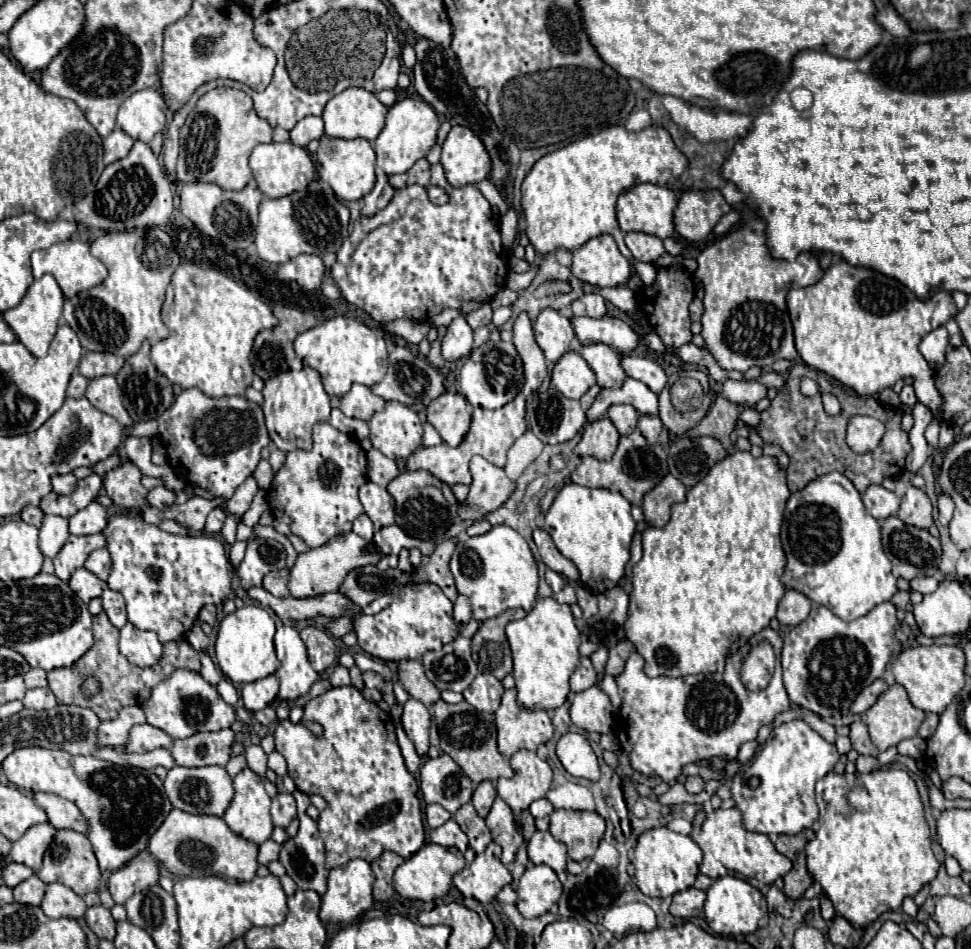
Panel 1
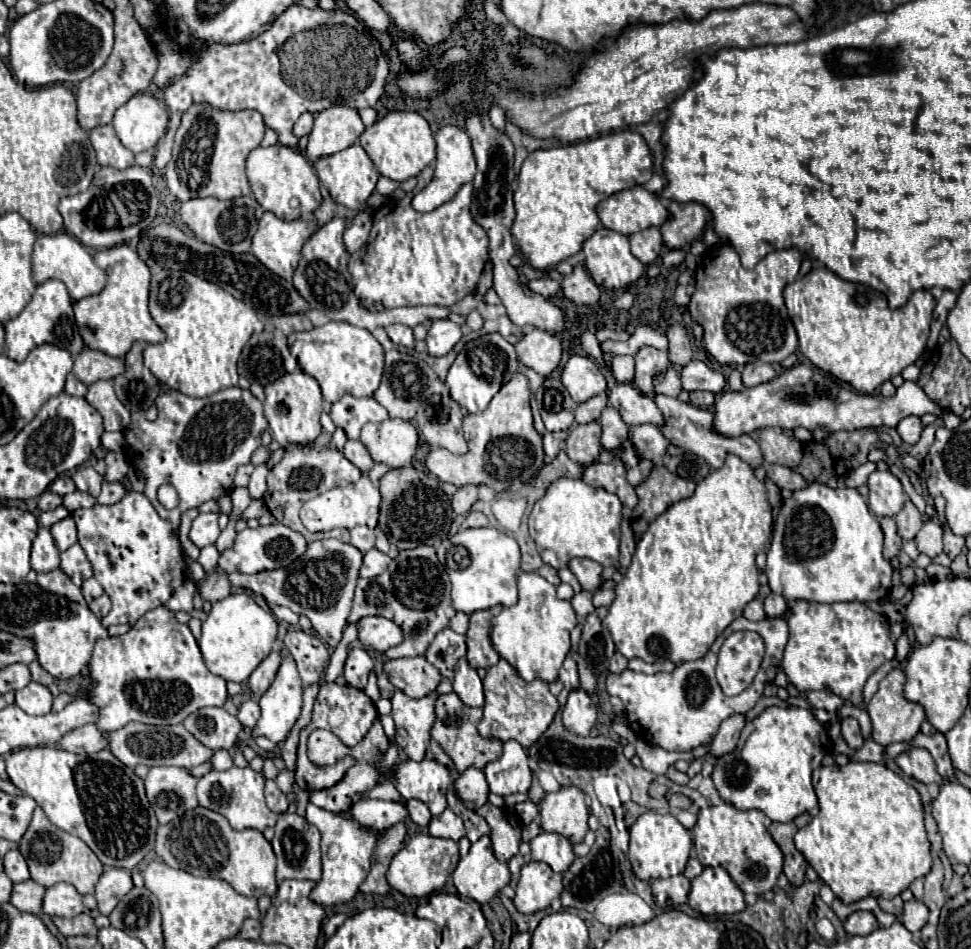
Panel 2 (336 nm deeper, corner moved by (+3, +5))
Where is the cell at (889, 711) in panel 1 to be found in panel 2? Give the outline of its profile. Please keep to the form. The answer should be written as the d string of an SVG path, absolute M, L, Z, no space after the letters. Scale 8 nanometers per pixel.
M897 667L897 669L891 669L885 679L879 683L879 689L877 693L871 697L869 705L867 705L867 713L871 717L871 723L873 723L873 741L887 747L891 743L901 743L901 741L909 741L913 735L919 733L919 727L921 723L925 721L925 711L921 709L921 705L917 703L911 703L903 697L903 685L905 685L905 675L903 671Z

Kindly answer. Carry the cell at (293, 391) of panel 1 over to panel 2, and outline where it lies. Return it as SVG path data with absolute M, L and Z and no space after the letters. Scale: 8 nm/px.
M293 371L293 373L287 373L283 377L279 377L277 381L269 383L265 387L265 417L269 421L269 433L271 437L281 445L289 445L289 443L297 443L297 445L303 445L303 443L311 443L319 437L321 433L321 423L319 423L319 417L321 417L321 411L323 411L323 397L321 397L321 387L319 383L307 375L305 371Z

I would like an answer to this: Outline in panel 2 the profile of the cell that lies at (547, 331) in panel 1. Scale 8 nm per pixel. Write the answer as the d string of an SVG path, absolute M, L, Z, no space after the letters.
M531 329L515 345L517 357L523 365L535 369L539 375L549 375L561 361L561 341L543 329Z

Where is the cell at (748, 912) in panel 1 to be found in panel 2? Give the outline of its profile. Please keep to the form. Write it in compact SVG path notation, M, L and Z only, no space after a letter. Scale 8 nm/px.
M705 867L701 877L695 877L691 881L691 891L689 891L687 903L691 905L693 911L697 911L701 915L733 915L733 913L741 913L747 907L741 889L729 877L729 873L725 873L725 869L721 869L721 867Z

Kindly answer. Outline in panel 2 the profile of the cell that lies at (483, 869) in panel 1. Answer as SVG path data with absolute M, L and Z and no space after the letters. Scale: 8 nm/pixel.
M485 835L459 859L451 877L461 897L469 897L483 905L509 883L509 869L507 863L497 861L491 839Z

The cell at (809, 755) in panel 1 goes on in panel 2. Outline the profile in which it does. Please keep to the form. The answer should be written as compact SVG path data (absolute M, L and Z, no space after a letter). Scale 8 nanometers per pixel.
M769 707L759 717L749 721L745 725L743 735L749 735L741 749L735 749L733 753L727 753L725 757L717 759L715 771L711 775L719 795L723 801L729 801L737 809L759 809L763 811L771 821L789 823L801 813L809 813L817 807L817 796L811 785L811 773L821 766L821 759L825 755L821 733L823 725L813 717L809 709L799 707Z

